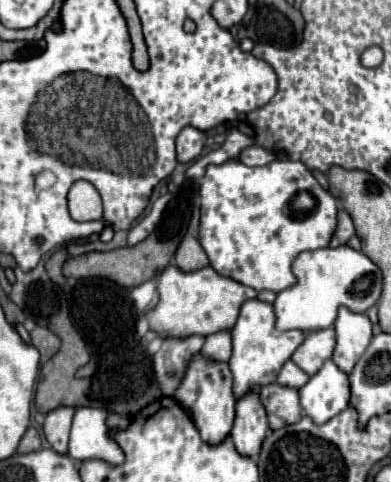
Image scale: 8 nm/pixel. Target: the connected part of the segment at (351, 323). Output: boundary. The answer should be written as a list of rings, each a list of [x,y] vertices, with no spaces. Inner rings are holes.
[[[340,308],[338,318],[334,322],[336,328],[336,350],[334,350],[334,362],[336,366],[350,374],[354,364],[360,360],[364,350],[370,344],[372,338],[372,324],[366,314],[356,314],[346,308]]]

